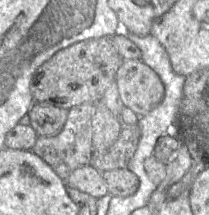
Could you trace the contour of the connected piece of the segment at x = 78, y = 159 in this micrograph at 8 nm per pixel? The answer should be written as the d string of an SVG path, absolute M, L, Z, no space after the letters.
M86 102L69 109L65 125L60 133L53 136L38 136L31 151L44 160L53 171L66 182L77 168L90 165L92 159L92 118L95 103Z

